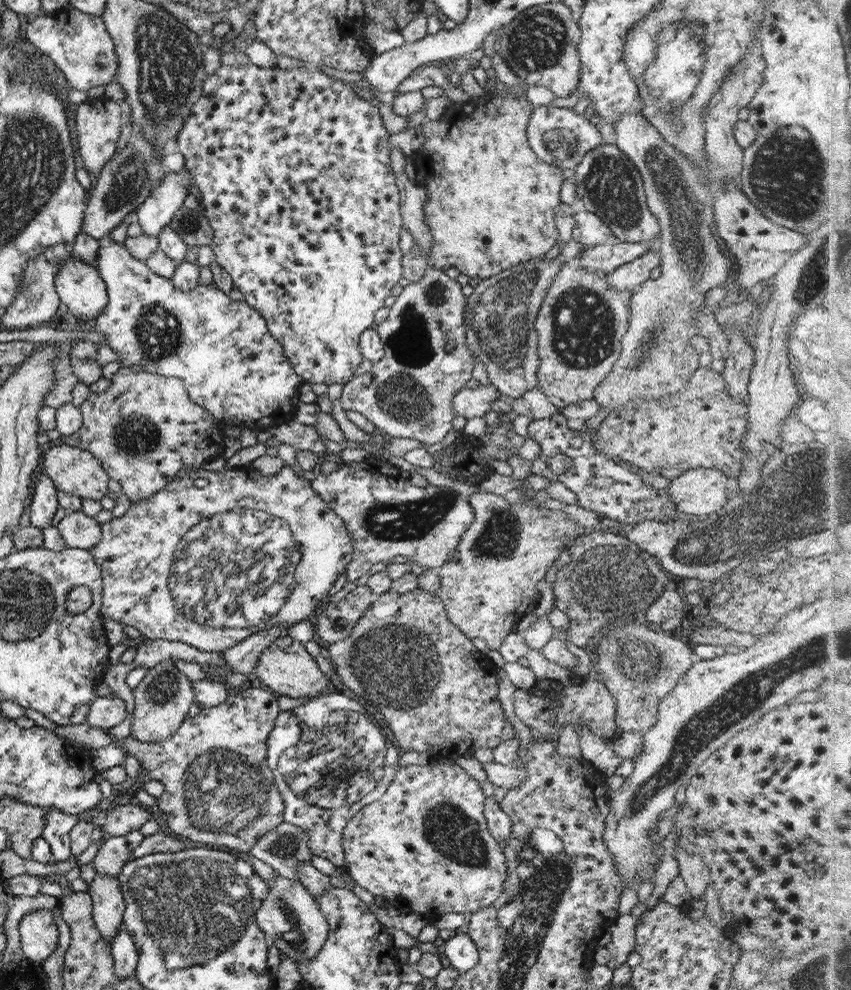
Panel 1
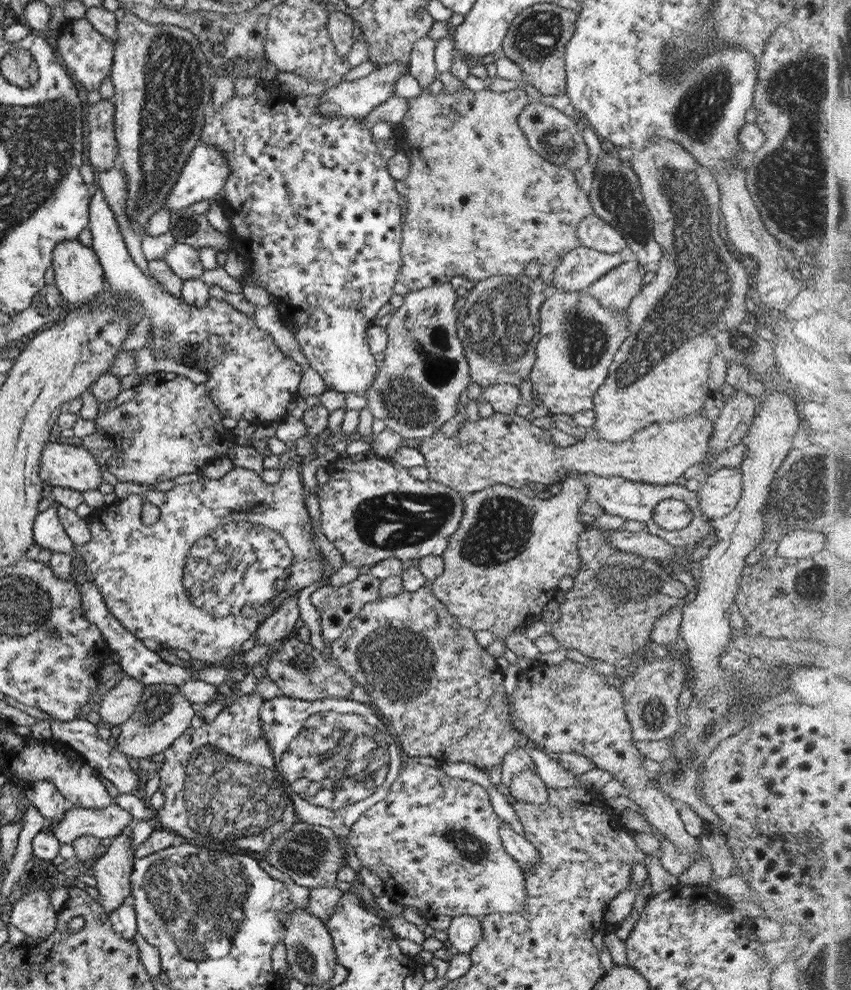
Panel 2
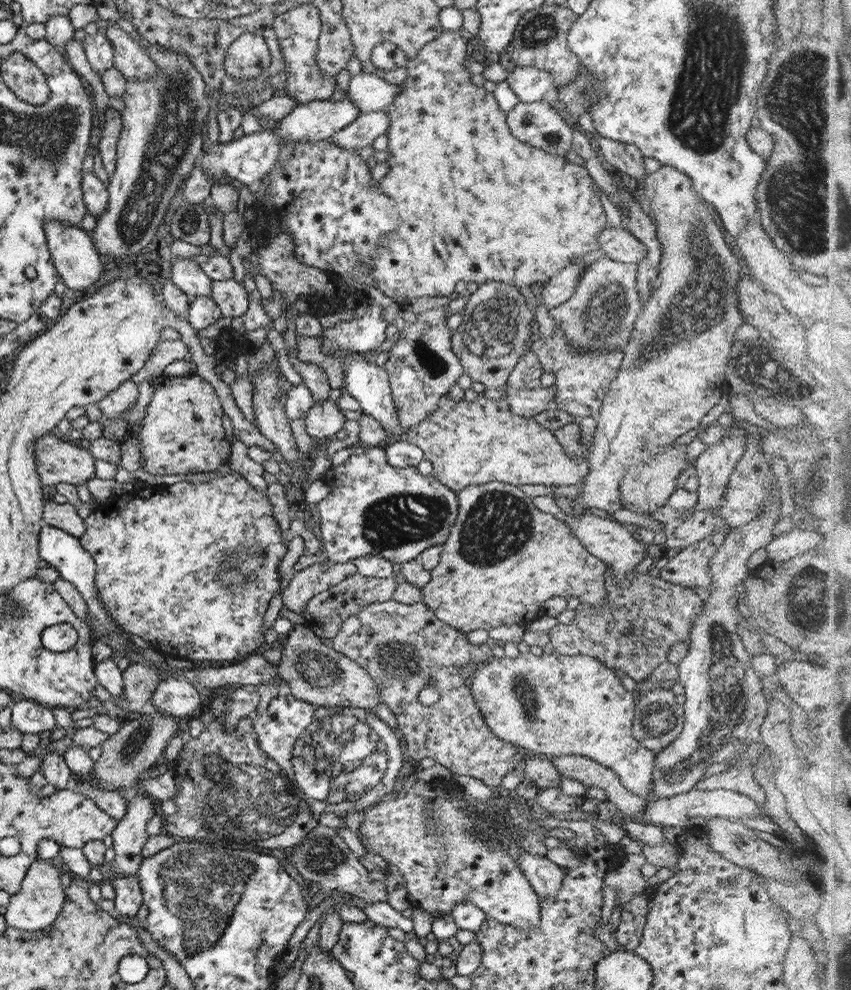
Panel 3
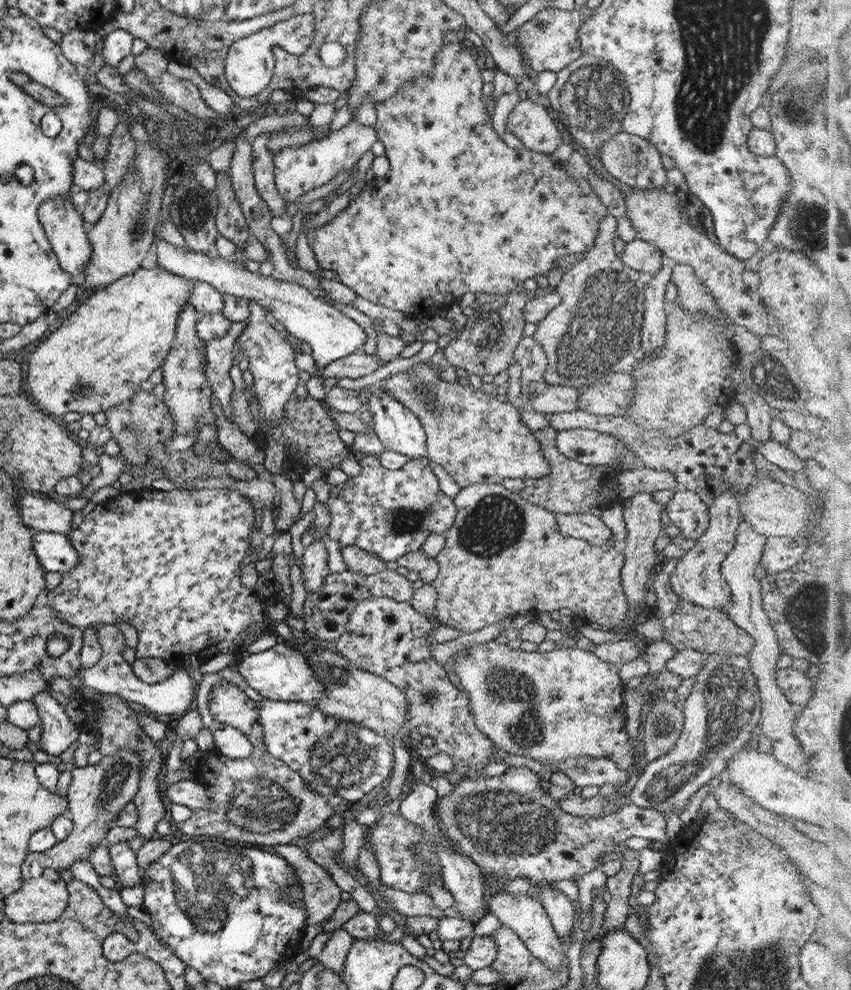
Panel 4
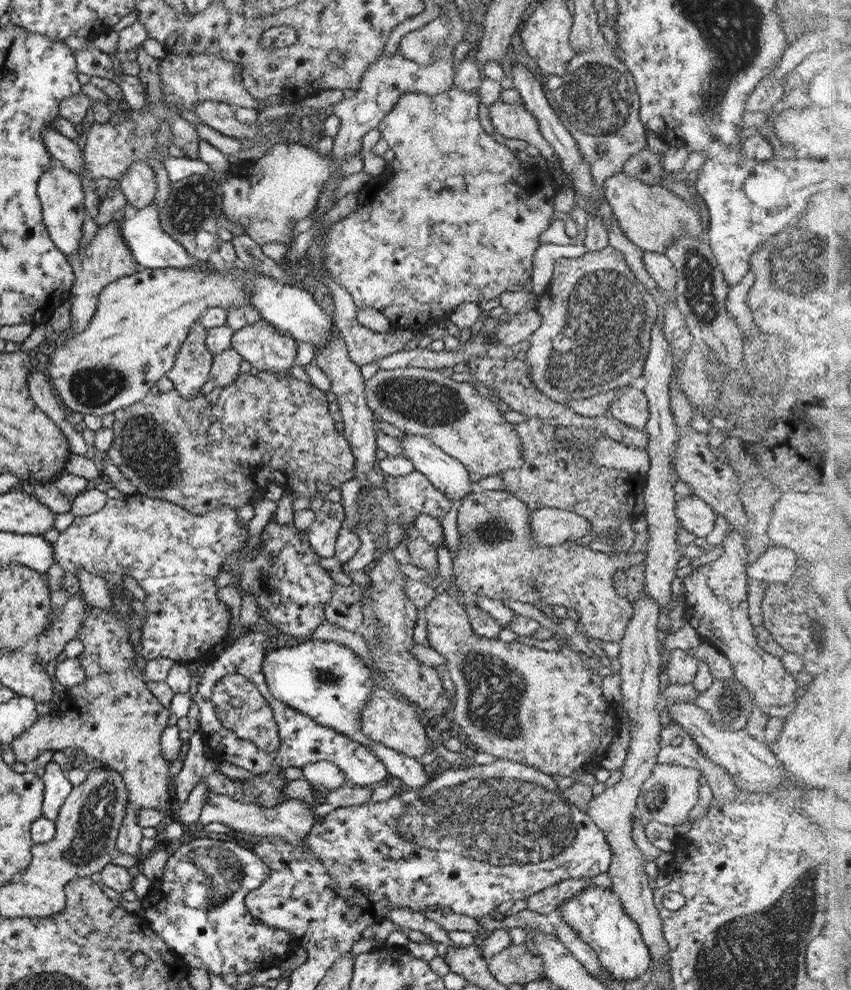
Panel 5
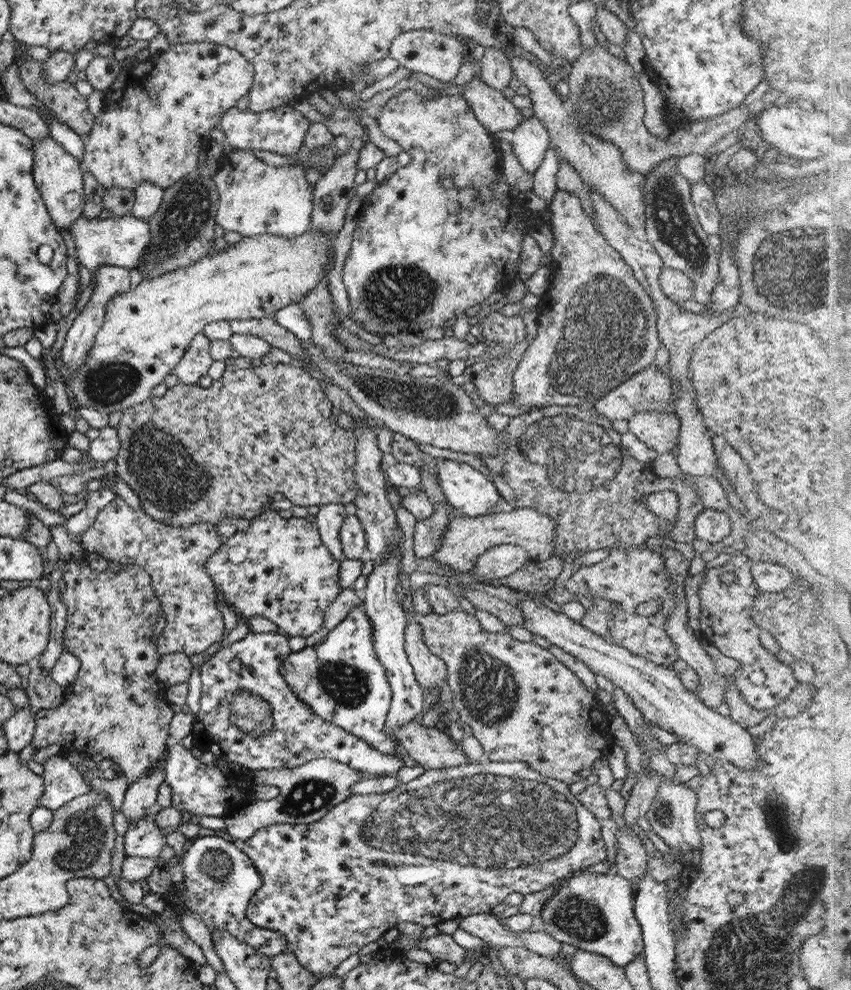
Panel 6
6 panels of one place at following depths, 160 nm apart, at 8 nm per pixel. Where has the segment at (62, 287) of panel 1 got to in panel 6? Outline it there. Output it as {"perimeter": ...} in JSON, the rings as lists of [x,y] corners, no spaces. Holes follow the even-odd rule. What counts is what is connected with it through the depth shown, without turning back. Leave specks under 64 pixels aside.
{"perimeter":[[[51,137],[32,141],[32,148],[32,177],[45,210],[51,218],[51,224],[57,228],[57,232],[69,230],[80,215],[87,220],[96,218],[103,210],[101,195],[104,187],[101,187],[93,176],[83,173],[79,160],[67,154]]]}

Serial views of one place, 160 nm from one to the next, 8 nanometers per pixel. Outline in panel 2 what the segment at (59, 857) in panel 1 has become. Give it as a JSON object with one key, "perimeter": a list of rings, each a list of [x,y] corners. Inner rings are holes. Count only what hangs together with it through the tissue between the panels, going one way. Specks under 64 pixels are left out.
{"perimeter":[[[50,780],[27,784],[21,793],[39,812],[44,820],[44,829],[49,832],[59,820],[63,820],[63,812],[70,807]]]}

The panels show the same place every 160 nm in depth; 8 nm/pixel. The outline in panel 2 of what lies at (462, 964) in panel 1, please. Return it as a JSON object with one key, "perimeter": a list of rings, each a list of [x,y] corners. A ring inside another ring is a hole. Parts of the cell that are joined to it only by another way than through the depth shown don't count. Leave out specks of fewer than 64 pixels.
{"perimeter":[[[469,915],[451,918],[446,932],[446,942],[457,950],[457,953],[467,953],[479,942],[482,933],[479,918]]]}

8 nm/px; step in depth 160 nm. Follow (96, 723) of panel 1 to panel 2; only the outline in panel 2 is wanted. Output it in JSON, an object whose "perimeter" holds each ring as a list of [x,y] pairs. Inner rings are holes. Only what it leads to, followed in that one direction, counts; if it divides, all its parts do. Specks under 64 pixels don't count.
{"perimeter":[[[124,675],[102,698],[95,713],[102,722],[118,726],[128,720],[143,693],[145,685]]]}

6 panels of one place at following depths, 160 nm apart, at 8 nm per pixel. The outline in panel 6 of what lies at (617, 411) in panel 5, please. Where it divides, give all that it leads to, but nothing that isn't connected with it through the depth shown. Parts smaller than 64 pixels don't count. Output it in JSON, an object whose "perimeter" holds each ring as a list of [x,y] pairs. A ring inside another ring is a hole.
{"perimeter":[[[642,410],[627,421],[628,430],[656,453],[667,454],[678,445],[680,420],[676,414],[667,412],[662,417],[657,412]]]}

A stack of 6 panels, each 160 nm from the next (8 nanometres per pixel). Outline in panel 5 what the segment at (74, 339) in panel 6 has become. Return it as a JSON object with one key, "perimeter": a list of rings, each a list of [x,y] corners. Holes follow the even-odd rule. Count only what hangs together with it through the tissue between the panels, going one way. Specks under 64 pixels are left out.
{"perimeter":[[[123,219],[97,226],[98,230],[95,232],[93,240],[84,246],[83,253],[76,253],[67,258],[67,263],[71,267],[73,277],[75,277],[66,298],[70,304],[71,334],[83,331],[85,326],[90,323],[96,309],[99,293],[104,286],[137,272],[137,263],[131,257],[125,241],[121,237],[121,222]]]}

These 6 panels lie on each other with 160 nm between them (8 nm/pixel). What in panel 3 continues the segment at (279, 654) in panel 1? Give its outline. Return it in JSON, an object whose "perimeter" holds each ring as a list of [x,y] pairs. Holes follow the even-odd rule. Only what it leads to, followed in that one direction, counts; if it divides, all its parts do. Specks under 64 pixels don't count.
{"perimeter":[[[292,625],[293,631],[280,648],[281,661],[278,664],[277,678],[286,687],[286,693],[295,700],[324,708],[349,707],[367,712],[381,703],[378,689],[371,676],[350,658],[335,652],[329,643],[317,638],[304,625]]]}

